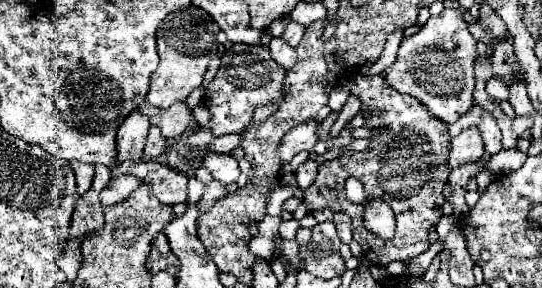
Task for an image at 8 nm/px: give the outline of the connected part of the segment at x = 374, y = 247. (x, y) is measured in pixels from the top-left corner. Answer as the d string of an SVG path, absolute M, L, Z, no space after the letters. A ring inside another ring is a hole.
M356 73L350 83L350 93L356 95L362 103L362 111L370 113L370 119L366 123L386 123L386 133L370 137L370 145L366 151L360 153L348 153L344 157L336 157L332 161L322 163L318 179L322 185L330 185L338 191L338 199L334 203L326 203L326 207L332 207L334 211L344 211L352 219L352 233L354 241L360 243L364 249L364 257L372 265L386 267L392 261L410 261L416 255L424 253L428 243L428 233L434 223L442 217L442 189L448 181L448 153L450 153L450 133L448 125L440 121L436 115L432 115L420 101L416 101L410 95L400 95L394 91L382 75L362 77ZM348 177L356 177L362 181L366 189L366 197L374 199L380 197L386 201L394 213L396 213L396 235L390 241L382 241L376 235L368 233L362 225L362 211L364 205L346 203L344 195L344 183Z

